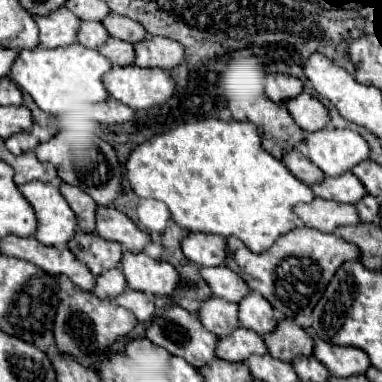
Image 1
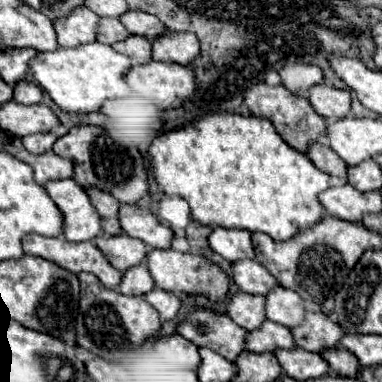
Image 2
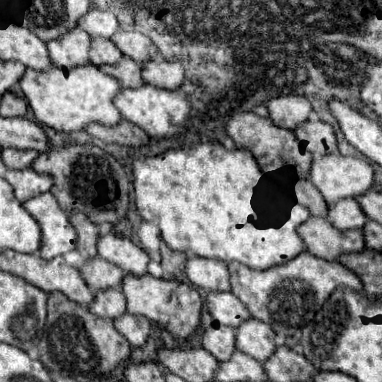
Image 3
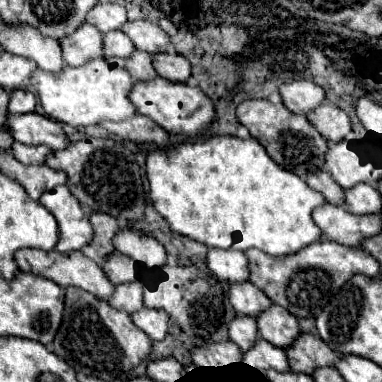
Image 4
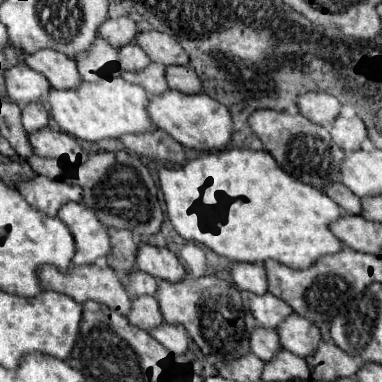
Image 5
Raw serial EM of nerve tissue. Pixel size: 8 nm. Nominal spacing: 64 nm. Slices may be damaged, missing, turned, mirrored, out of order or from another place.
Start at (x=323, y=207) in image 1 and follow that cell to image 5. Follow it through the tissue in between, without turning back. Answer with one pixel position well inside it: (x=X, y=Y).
(x=353, y=231)

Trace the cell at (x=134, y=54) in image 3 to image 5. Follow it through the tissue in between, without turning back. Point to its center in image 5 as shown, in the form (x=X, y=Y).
(x=162, y=49)

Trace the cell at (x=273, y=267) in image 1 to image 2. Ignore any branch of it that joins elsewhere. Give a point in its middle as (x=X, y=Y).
(x=315, y=264)

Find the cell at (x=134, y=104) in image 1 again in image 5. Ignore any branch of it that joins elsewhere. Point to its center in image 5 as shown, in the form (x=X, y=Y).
(x=196, y=121)

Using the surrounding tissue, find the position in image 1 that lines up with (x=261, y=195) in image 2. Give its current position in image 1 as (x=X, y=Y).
(x=244, y=207)

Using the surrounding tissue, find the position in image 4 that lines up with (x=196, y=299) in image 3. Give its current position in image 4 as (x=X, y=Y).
(x=209, y=285)

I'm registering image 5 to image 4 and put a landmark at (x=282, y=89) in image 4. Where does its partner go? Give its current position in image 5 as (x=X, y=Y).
(x=290, y=95)

